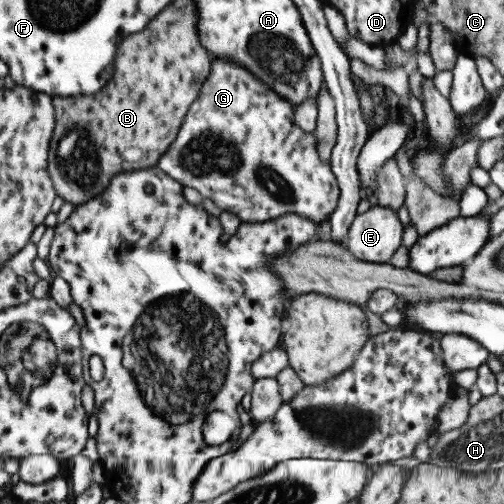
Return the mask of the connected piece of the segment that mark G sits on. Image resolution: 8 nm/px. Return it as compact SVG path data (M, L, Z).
M211 56L209 75L199 89L199 96L189 106L179 132L156 166L182 187L197 190L217 208L237 215L240 222L265 222L283 213L295 213L315 223L328 220L337 205L340 190L330 166L318 157L314 132L304 132L295 124L294 108L255 79L245 67Z

